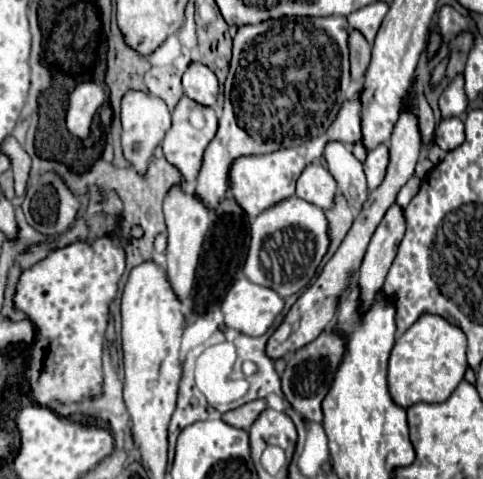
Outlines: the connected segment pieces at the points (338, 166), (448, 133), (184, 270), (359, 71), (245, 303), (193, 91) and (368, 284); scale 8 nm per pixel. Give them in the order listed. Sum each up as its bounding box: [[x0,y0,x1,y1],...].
[[324,141,368,209],[436,117,464,151],[164,185,212,299],[350,29,370,81],[222,279,284,337],[182,61,218,105],[358,203,406,309]]

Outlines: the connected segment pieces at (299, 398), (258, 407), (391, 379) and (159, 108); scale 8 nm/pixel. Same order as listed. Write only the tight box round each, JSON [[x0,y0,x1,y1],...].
[[282,331,346,421],[222,399,268,431],[388,315,466,409],[120,89,172,175]]

